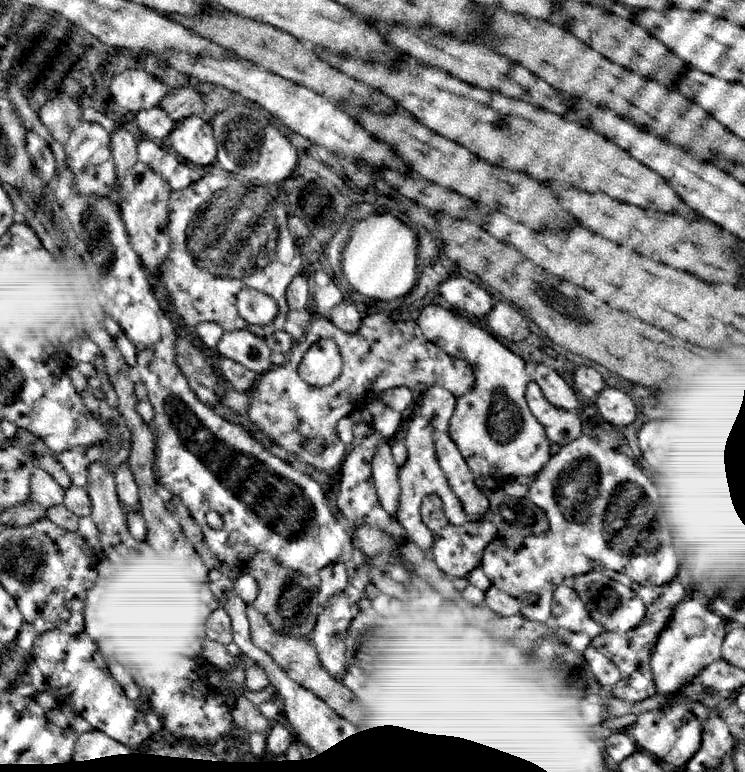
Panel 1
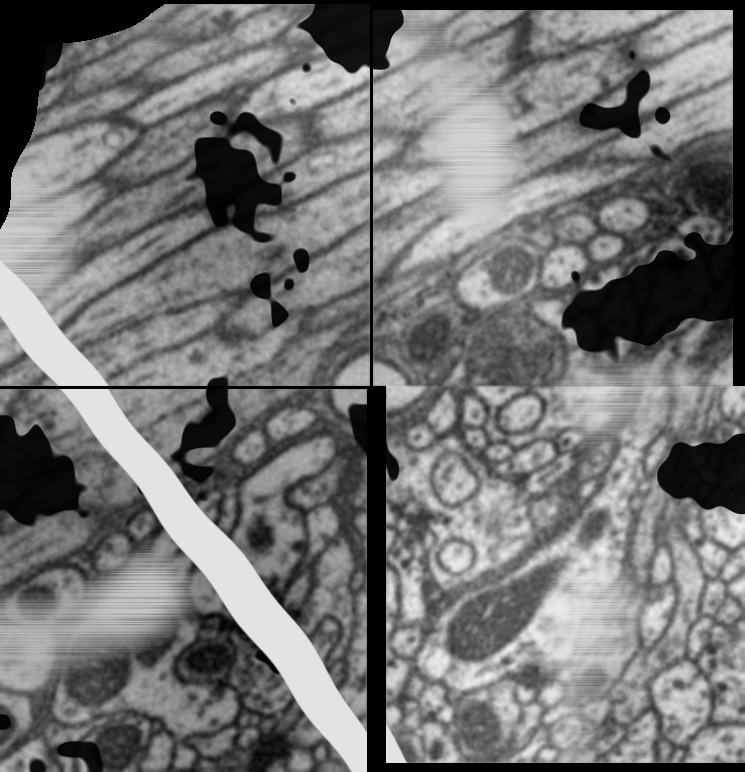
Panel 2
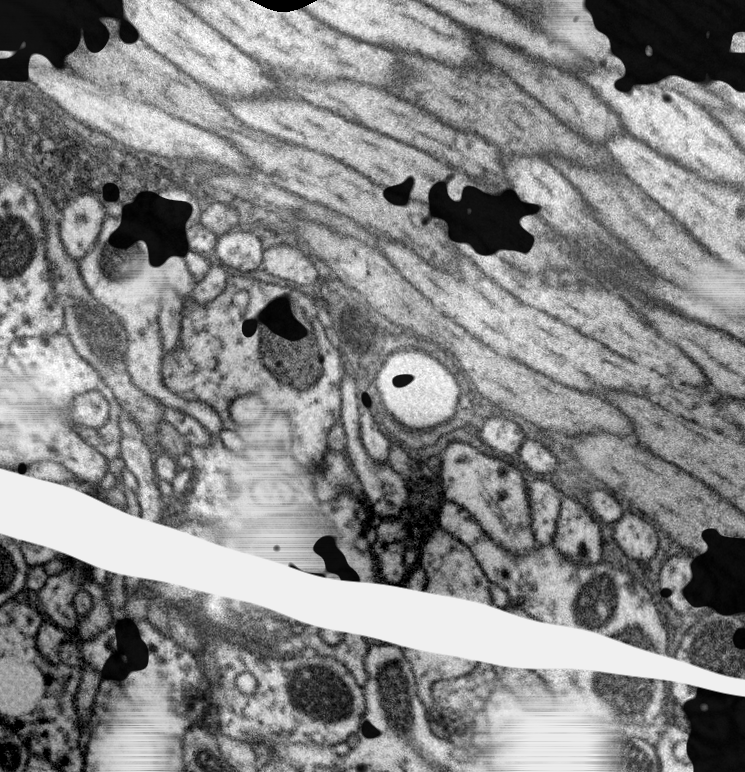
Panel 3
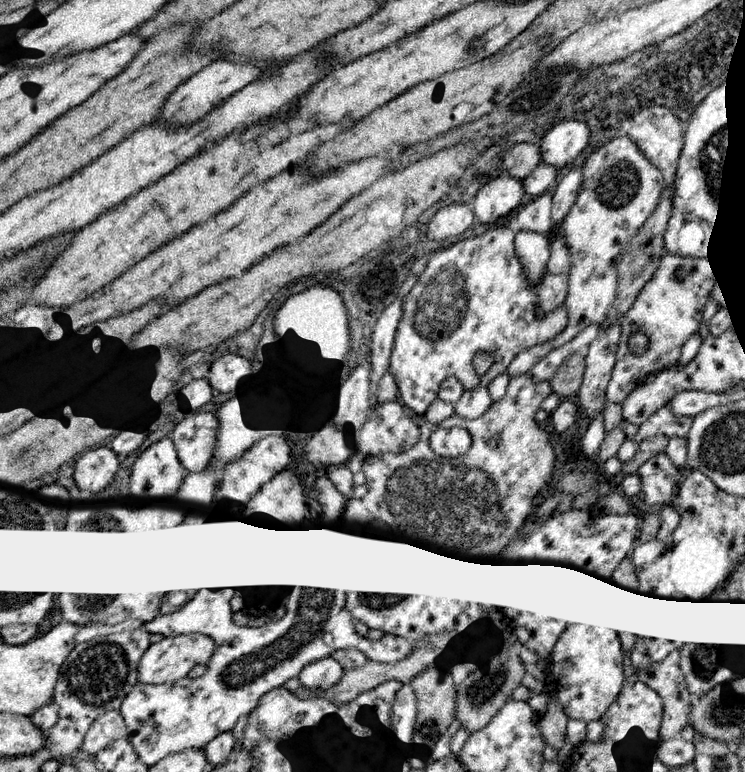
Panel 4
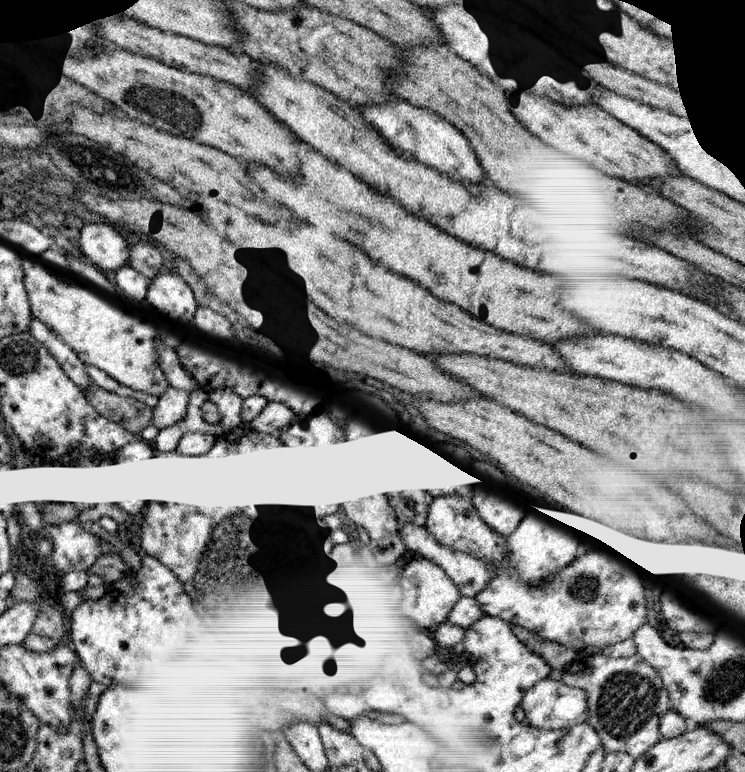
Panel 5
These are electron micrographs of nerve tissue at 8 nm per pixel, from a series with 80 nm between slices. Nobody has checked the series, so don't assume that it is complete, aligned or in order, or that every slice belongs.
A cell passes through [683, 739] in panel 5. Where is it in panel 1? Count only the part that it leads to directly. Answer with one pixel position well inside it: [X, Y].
[742, 649]

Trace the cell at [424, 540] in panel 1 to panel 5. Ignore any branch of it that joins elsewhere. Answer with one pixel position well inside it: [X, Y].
[428, 595]

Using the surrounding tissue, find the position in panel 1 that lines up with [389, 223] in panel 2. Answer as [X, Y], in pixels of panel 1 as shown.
[355, 91]

